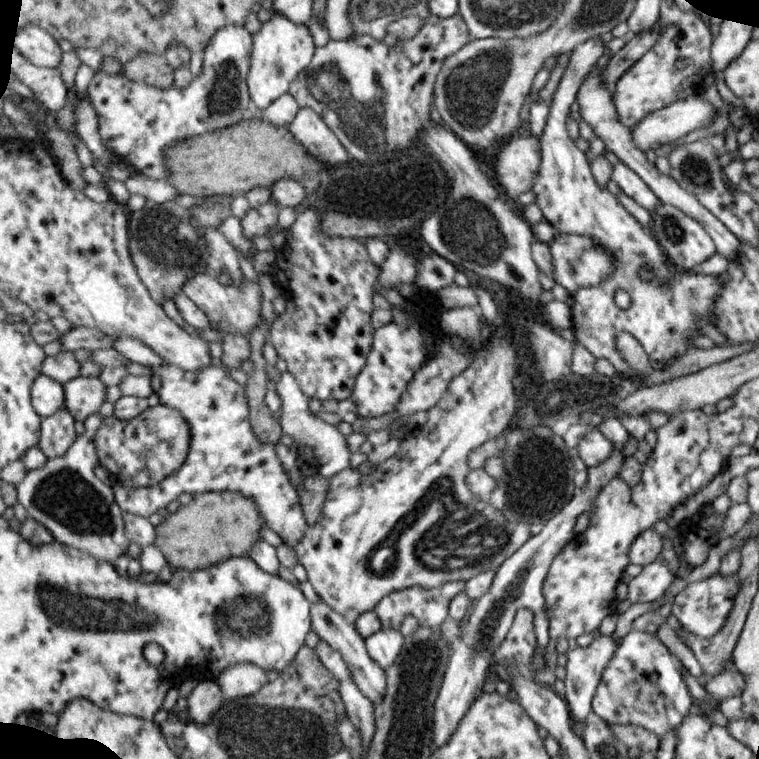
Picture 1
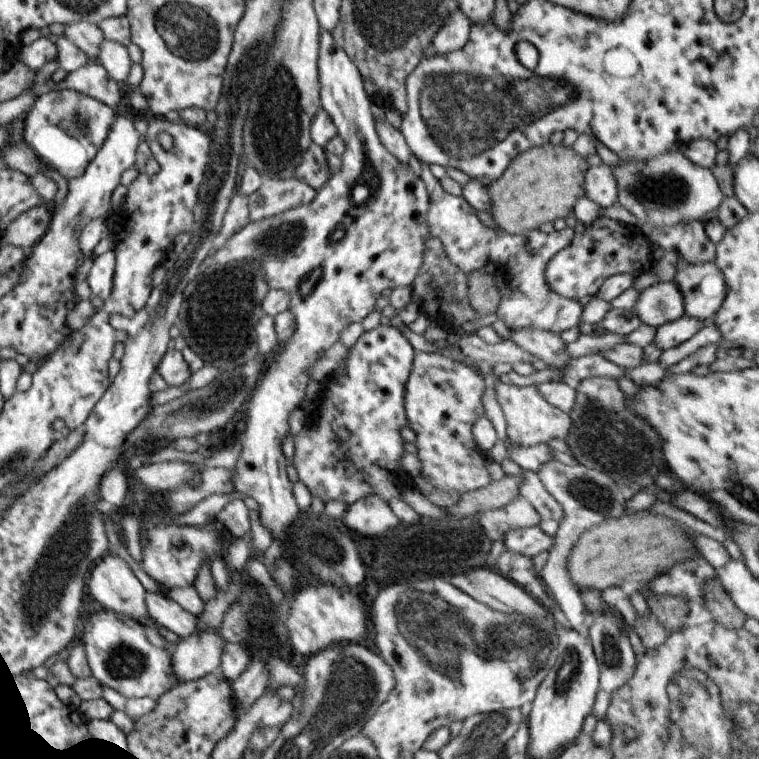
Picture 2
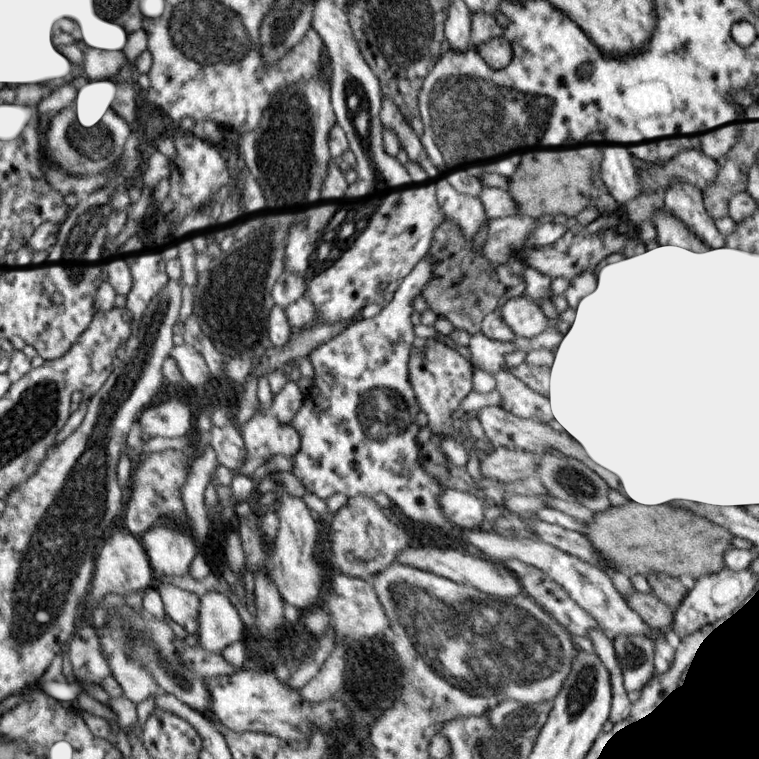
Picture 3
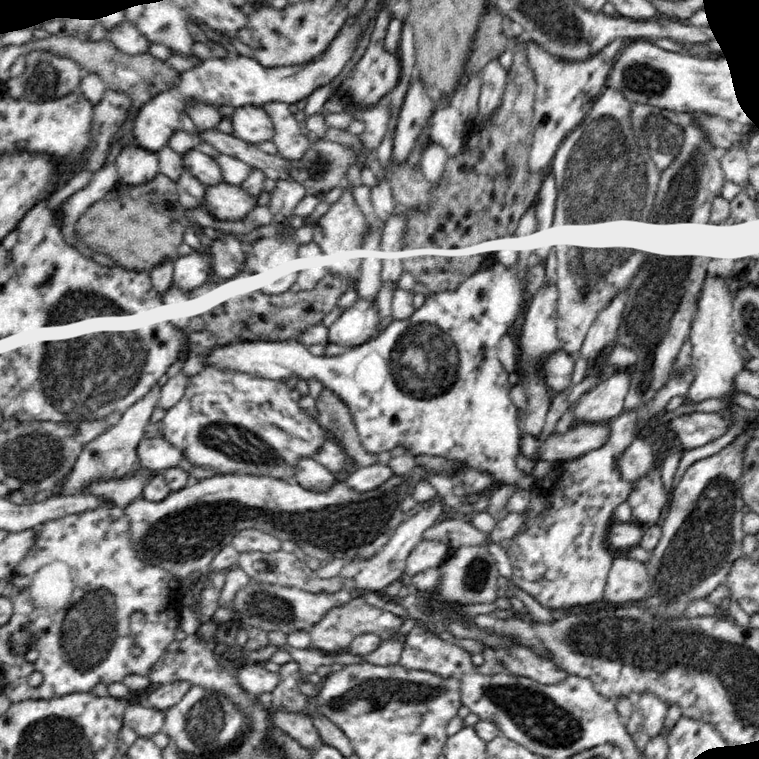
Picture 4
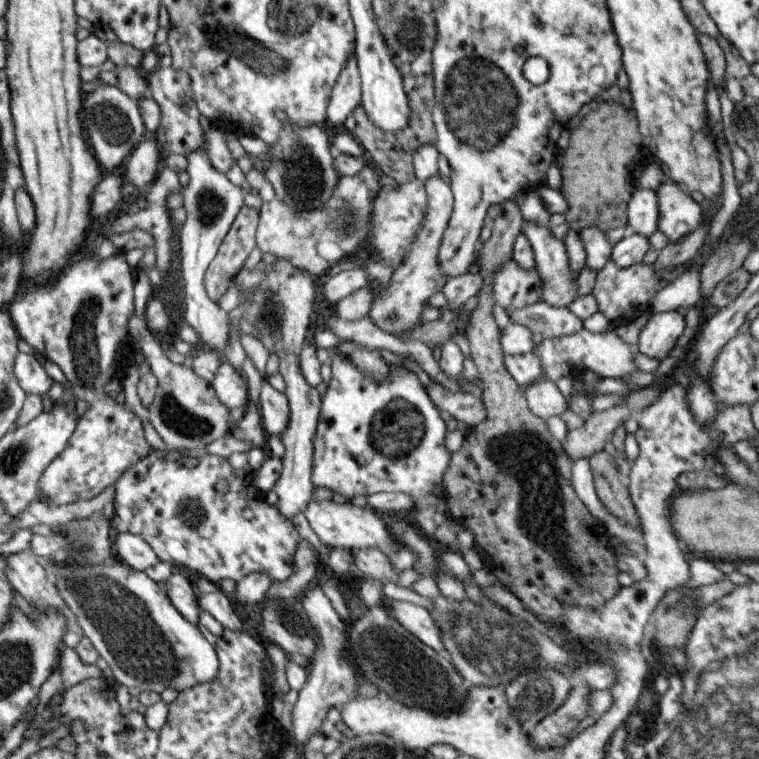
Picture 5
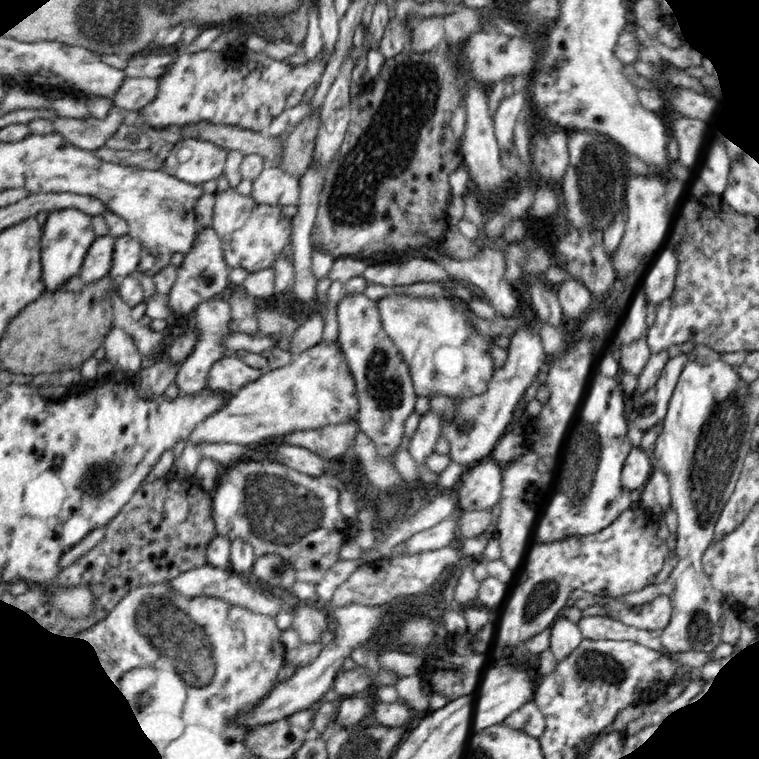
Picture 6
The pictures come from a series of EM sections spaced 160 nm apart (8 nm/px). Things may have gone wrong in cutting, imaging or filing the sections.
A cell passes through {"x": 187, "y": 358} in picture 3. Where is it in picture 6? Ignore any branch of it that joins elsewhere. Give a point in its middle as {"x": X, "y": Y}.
{"x": 480, "y": 488}

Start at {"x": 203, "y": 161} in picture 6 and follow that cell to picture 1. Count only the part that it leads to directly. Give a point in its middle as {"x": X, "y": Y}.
{"x": 84, "y": 395}

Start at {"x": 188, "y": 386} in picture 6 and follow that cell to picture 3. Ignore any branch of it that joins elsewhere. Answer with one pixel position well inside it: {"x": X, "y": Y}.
{"x": 523, "y": 314}

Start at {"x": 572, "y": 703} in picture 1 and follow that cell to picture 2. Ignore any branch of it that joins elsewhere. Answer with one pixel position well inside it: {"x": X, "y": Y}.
{"x": 32, "y": 318}

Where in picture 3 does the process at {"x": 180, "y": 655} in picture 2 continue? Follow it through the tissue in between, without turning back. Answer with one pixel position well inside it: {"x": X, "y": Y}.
{"x": 220, "y": 625}

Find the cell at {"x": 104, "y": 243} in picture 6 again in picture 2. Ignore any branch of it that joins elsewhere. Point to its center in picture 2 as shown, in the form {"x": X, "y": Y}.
{"x": 601, "y": 184}

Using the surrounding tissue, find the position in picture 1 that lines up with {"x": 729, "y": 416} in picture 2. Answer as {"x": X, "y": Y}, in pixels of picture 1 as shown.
{"x": 47, "y": 266}

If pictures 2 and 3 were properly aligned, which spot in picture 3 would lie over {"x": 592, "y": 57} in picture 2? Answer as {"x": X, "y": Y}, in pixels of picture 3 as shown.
{"x": 593, "y": 67}

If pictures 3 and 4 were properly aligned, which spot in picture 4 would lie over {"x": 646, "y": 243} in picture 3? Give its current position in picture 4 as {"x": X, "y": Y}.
{"x": 187, "y": 143}

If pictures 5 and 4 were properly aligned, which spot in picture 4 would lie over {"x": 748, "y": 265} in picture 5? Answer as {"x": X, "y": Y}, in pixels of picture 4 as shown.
{"x": 173, "y": 45}

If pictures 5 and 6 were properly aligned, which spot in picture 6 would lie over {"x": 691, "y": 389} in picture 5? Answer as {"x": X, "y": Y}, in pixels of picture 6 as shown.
{"x": 210, "y": 111}

